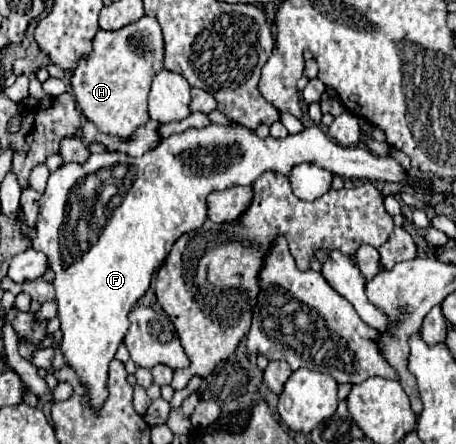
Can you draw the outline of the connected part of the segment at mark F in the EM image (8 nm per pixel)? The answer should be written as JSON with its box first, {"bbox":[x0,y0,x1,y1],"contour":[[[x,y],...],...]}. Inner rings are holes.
{"bbox":[33,124,433,414],"contour":[[[209,124],[201,130],[189,128],[181,134],[173,134],[155,150],[145,152],[141,158],[131,158],[119,152],[103,152],[91,154],[85,164],[69,162],[51,172],[47,190],[39,200],[39,220],[35,226],[37,236],[33,238],[33,248],[47,254],[49,268],[55,272],[55,304],[63,332],[61,352],[67,366],[75,370],[81,386],[85,386],[83,398],[95,414],[99,408],[103,408],[109,396],[107,372],[129,328],[129,310],[147,292],[153,272],[161,268],[175,240],[185,232],[197,230],[205,222],[207,194],[235,184],[253,184],[265,170],[275,170],[289,176],[291,168],[299,162],[317,164],[347,180],[367,178],[369,182],[395,182],[399,186],[407,184],[411,188],[425,190],[433,188],[433,178],[405,172],[405,168],[401,168],[401,164],[391,156],[371,154],[365,146],[339,146],[317,126],[309,126],[301,134],[289,134],[281,140],[271,136],[261,140],[255,136],[255,132],[239,124]],[[115,164],[127,164],[131,170],[135,168],[131,188],[117,210],[113,210],[107,226],[101,232],[101,240],[97,240],[77,262],[63,264],[59,232],[65,220],[69,190],[81,176]]]}

